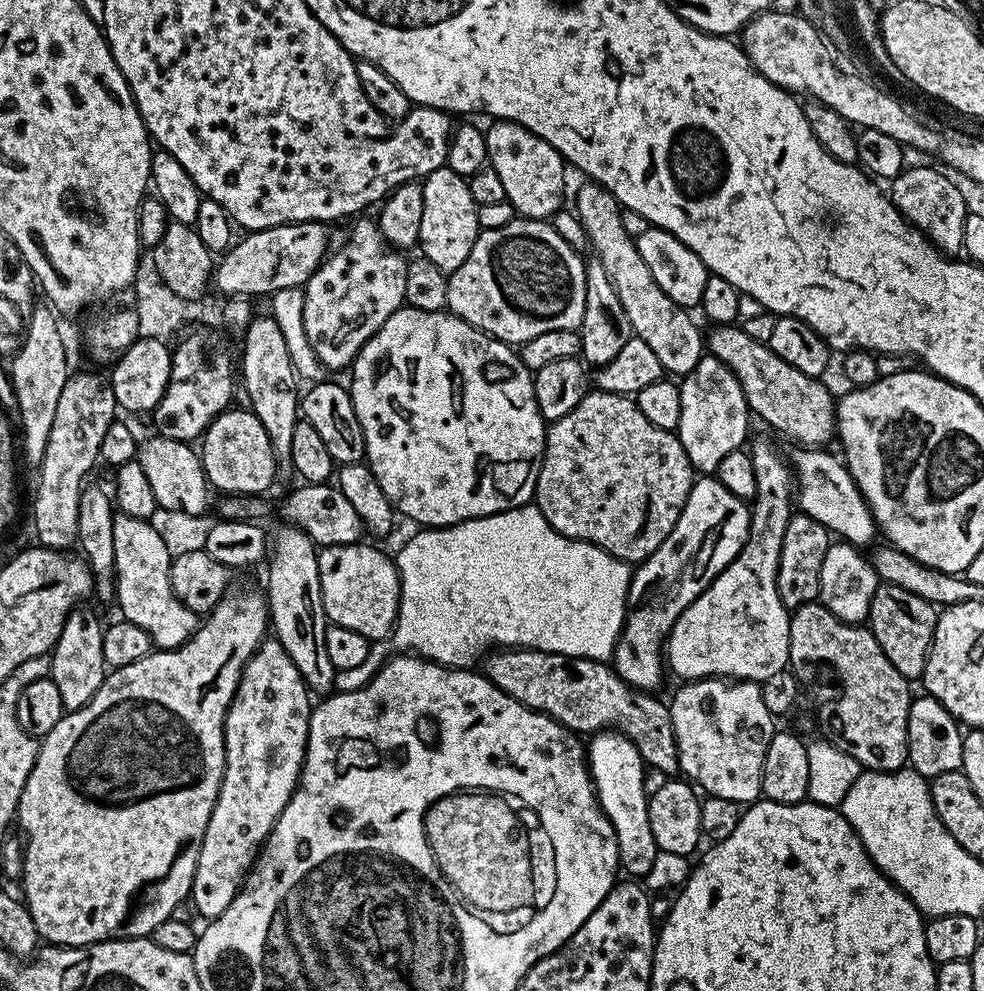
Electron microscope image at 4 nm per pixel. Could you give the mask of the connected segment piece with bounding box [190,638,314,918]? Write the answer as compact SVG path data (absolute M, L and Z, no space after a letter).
M275 638L261 640L256 653L244 667L244 673L236 687L236 696L224 719L224 777L220 783L216 805L210 814L210 822L206 826L206 834L202 838L190 893L190 899L197 906L201 917L220 916L222 910L226 910L226 906L234 902L240 885L251 872L260 849L264 847L264 841L272 833L272 827L278 822L282 810L294 794L296 785L300 783L314 707L313 701L308 699L308 685L304 683L302 674L298 674L298 666L290 662L290 654L286 654L286 650Z

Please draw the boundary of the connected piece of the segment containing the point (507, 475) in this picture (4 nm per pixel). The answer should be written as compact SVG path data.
M405 306L390 314L390 318L386 318L384 325L369 338L366 346L362 346L356 361L352 363L350 375L352 375L350 391L354 402L354 414L358 414L358 422L362 426L364 455L368 469L374 474L374 478L378 478L382 494L386 494L393 509L401 517L409 516L414 523L420 524L416 526L446 528L449 524L476 520L479 516L493 516L511 508L521 508L523 504L533 503L540 460L544 456L546 421L538 410L538 402L534 398L533 369L526 367L520 361L519 351L513 345L494 339L487 332L481 332L479 328L447 311L427 312Z

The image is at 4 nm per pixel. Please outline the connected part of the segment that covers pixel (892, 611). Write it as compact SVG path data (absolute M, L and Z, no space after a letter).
M881 583L870 602L867 627L872 629L878 646L882 646L882 654L890 658L894 670L898 670L898 674L902 674L909 682L919 681L924 675L937 615L933 604L918 598L918 594L910 594L910 590L902 590L902 586L893 584Z

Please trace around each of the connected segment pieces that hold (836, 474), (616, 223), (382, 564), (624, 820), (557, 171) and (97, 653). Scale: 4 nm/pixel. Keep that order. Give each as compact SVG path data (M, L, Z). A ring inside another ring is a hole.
M820 446L793 447L790 468L794 473L794 500L803 515L822 522L833 537L857 546L871 545L878 536L876 519L868 509L868 503L858 490L848 465L839 455L831 456L828 450Z
M584 182L576 192L574 211L586 230L595 259L602 262L618 294L618 302L622 302L622 310L626 310L626 318L635 339L646 342L646 346L654 350L665 373L676 378L687 376L690 370L694 370L694 366L698 366L701 356L705 355L705 337L702 332L700 336L699 326L688 317L691 316L689 309L674 303L662 290L662 286L654 282L654 274L650 274L650 266L642 262L642 254L638 254L634 237L626 234L626 226L622 226L620 204L601 184Z
M364 543L330 544L319 549L324 612L331 623L354 630L370 642L384 642L391 637L400 610L400 573L391 555Z
M605 730L597 732L586 744L588 773L592 776L592 787L596 790L596 799L606 818L614 826L618 842L620 868L628 871L632 878L642 878L650 874L657 854L654 842L654 830L648 825L648 797L646 787L646 765L642 754L621 732Z
M496 120L484 132L487 163L498 174L502 187L506 189L506 200L512 204L517 217L526 220L548 220L561 211L564 200L563 156L538 134L526 130L512 120Z
M77 606L66 618L62 634L50 653L50 679L62 694L62 706L68 712L76 712L98 694L106 675L106 665L102 658L102 634L104 628L100 620L85 606Z

